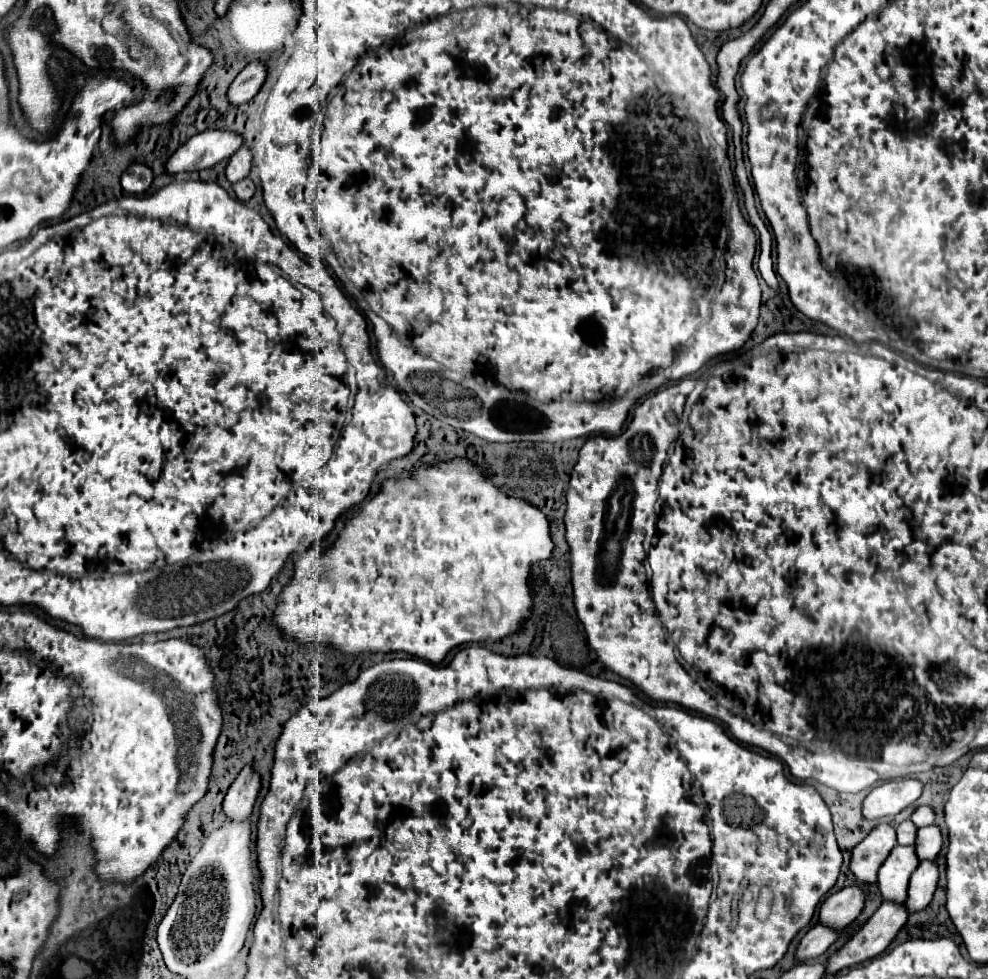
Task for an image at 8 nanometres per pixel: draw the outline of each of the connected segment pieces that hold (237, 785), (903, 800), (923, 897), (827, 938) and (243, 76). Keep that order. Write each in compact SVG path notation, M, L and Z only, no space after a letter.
M246 766L238 774L238 778L232 782L224 798L222 810L224 810L226 820L242 822L242 818L250 818L258 790L260 790L260 776L252 768Z
M900 778L900 780L884 782L866 796L862 814L868 820L896 816L906 806L916 802L922 796L922 790L924 784L916 778Z
M920 862L920 866L914 870L908 886L908 898L904 902L908 912L918 912L924 910L938 884L938 868L934 862Z
M816 924L812 926L806 936L800 940L798 948L796 948L796 962L808 962L812 958L818 958L820 954L824 954L828 950L828 946L838 938L838 932L822 926L822 924Z
M250 62L230 84L228 88L228 102L232 106L240 106L256 96L260 86L266 78L266 66L262 62Z

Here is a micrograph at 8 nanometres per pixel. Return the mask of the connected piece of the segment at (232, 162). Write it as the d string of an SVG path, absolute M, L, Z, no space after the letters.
M242 146L230 160L228 160L228 166L226 166L226 178L234 184L242 178L248 176L250 172L250 166L252 166L252 154L246 146Z

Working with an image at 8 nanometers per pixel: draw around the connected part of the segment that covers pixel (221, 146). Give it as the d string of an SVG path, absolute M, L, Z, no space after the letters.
M206 130L202 134L192 136L178 148L178 152L168 158L166 172L178 174L212 168L214 164L230 158L242 144L244 140L234 132Z

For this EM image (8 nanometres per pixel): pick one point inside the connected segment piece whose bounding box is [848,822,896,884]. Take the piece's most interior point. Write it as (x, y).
(867, 856)

